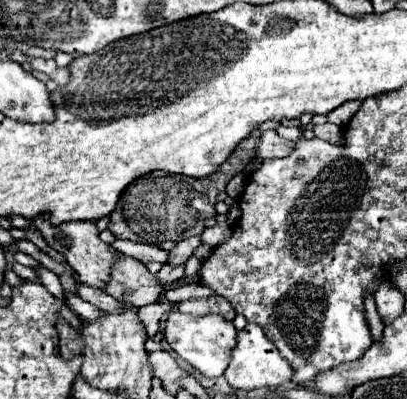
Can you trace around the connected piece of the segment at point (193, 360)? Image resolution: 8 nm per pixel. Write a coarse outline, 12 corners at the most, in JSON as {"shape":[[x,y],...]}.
{"shape":[[170,311],[168,345],[204,377],[220,377],[236,329],[216,313]]}

